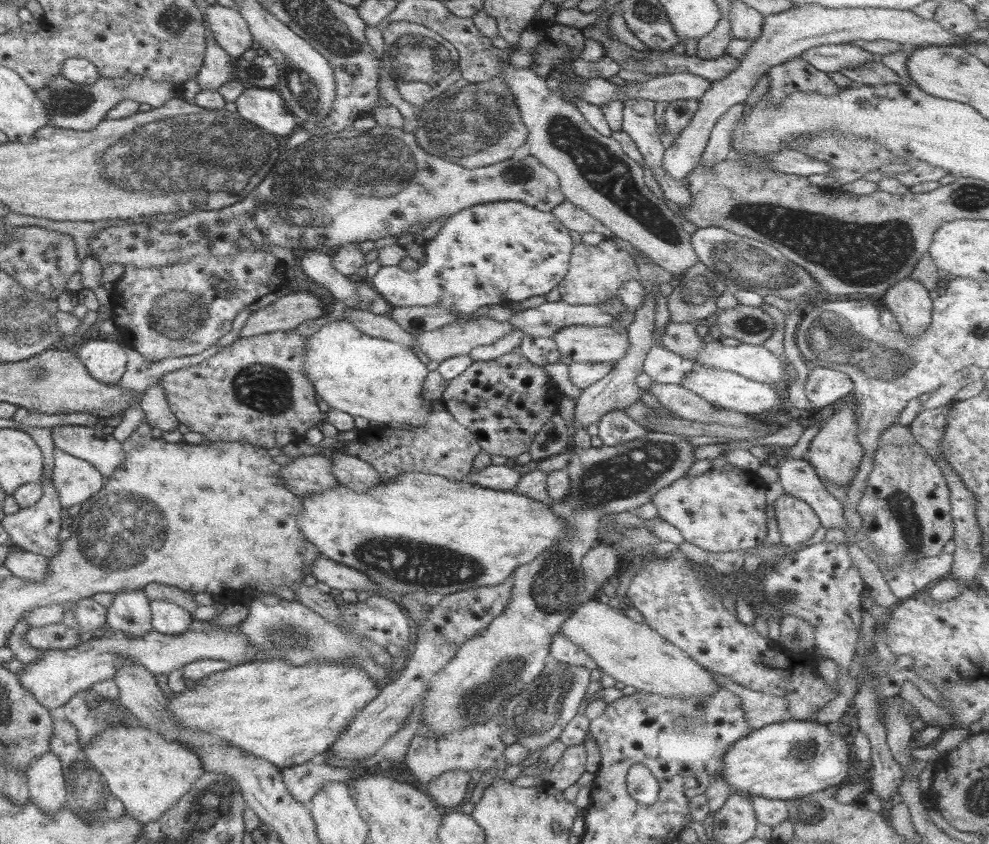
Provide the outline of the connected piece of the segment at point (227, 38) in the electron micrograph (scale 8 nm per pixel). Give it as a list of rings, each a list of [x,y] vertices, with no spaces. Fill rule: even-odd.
[[[220,3],[208,4],[206,16],[214,41],[228,56],[240,60],[253,43],[244,18],[236,10]]]

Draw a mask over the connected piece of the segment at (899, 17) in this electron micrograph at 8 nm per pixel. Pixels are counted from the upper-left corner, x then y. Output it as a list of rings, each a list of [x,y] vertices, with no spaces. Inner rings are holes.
[[[816,4],[795,5],[794,8],[764,16],[764,28],[758,39],[746,47],[742,60],[738,60],[738,68],[726,78],[711,83],[711,87],[698,100],[698,110],[690,124],[682,130],[676,141],[664,151],[662,168],[674,180],[681,181],[694,170],[705,151],[711,131],[716,122],[734,104],[744,103],[748,94],[753,92],[759,78],[767,74],[770,67],[783,64],[788,60],[800,58],[801,55],[824,44],[843,44],[856,40],[888,40],[898,42],[904,46],[916,48],[924,44],[958,46],[971,41],[950,33],[934,20],[924,20],[912,11],[878,8],[844,8],[834,10]]]

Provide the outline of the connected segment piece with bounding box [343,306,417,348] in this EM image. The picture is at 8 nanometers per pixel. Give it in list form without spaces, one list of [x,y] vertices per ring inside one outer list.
[[[347,307],[344,311],[343,320],[354,325],[360,332],[383,340],[394,341],[407,348],[417,346],[416,337],[406,332],[389,316],[376,314],[360,308]]]

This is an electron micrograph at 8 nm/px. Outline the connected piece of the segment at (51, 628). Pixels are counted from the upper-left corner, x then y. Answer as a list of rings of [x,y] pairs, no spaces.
[[[63,622],[43,627],[29,627],[25,639],[30,646],[40,650],[68,650],[80,642],[79,634],[74,629],[68,628]]]

